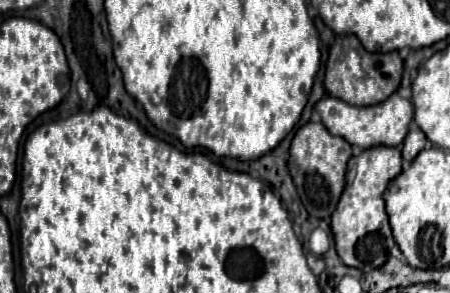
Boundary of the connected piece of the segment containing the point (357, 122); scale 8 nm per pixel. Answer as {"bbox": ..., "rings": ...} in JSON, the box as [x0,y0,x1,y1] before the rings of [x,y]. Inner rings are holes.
{"bbox":[315,94,413,150],"rings":[[[393,94],[389,96],[389,100],[367,108],[351,106],[339,98],[325,96],[323,100],[317,102],[315,108],[321,116],[321,122],[331,134],[345,138],[351,146],[357,146],[361,150],[367,150],[373,146],[401,146],[409,132],[409,124],[413,120],[413,104],[401,98],[399,94]]]}

